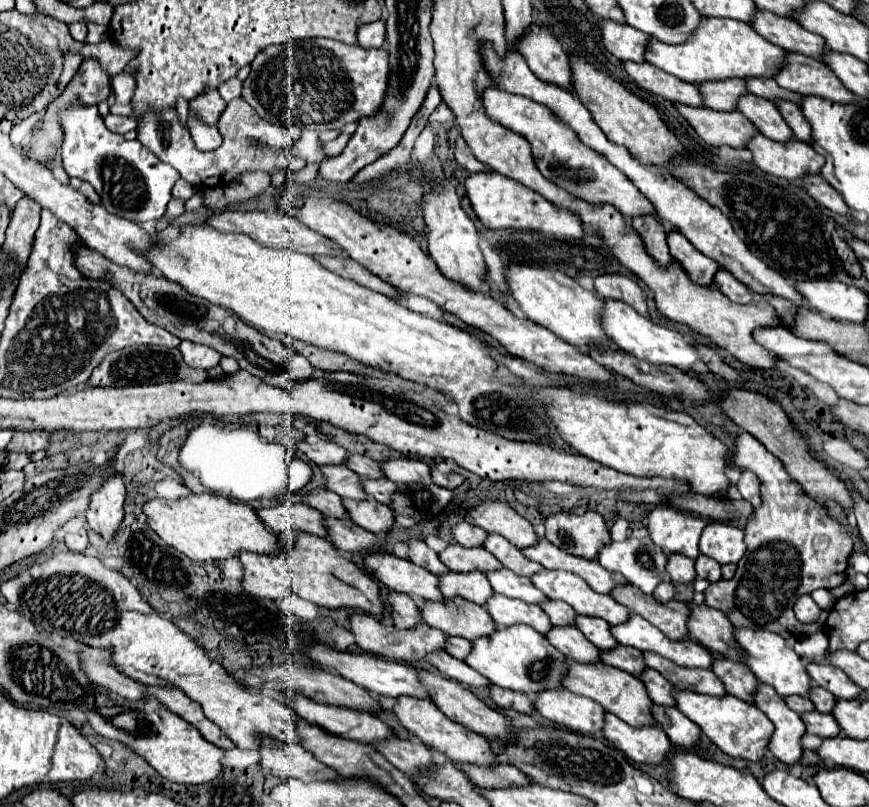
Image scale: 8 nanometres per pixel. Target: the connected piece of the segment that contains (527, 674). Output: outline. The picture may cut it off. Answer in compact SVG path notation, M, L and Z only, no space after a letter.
M516 624L512 628L502 628L488 638L478 638L472 642L472 652L466 664L486 676L492 684L500 688L510 688L514 692L526 692L530 698L544 690L562 688L562 680L568 672L568 660L558 652L540 632L526 624Z

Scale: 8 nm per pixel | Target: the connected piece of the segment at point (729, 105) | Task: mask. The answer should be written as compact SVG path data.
M718 80L710 84L700 84L698 88L704 96L704 106L726 112L736 110L738 98L748 94L744 80Z

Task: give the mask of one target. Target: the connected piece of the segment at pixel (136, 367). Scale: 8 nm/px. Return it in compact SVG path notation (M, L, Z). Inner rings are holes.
M132 346L122 348L108 354L98 368L94 368L90 376L90 386L126 386L126 384L160 384L170 380L190 380L190 382L204 382L208 378L206 370L192 368L184 362L178 348L162 348L162 346Z

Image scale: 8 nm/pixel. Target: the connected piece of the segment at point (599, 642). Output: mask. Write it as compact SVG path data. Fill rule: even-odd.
M576 616L576 628L600 650L612 650L618 646L610 632L610 624L602 618L592 618L592 616Z

